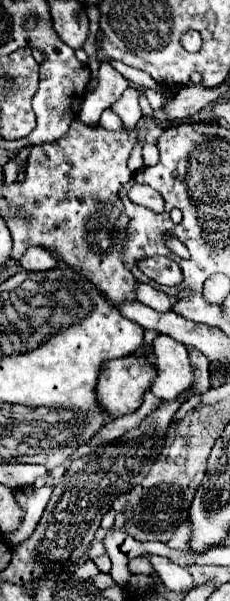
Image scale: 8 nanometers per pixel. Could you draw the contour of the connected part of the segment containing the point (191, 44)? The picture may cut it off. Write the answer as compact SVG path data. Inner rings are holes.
M185 31L185 33L181 35L181 45L183 45L187 51L191 51L191 53L199 51L199 49L201 49L201 35L199 35L199 31Z

